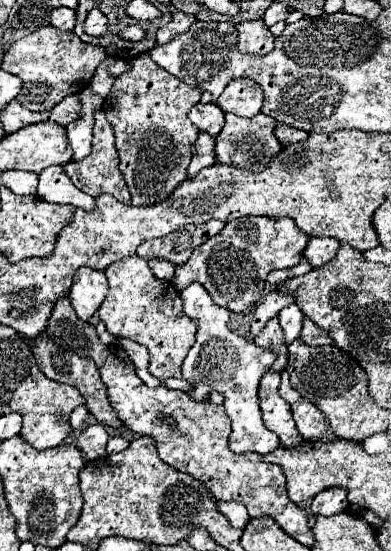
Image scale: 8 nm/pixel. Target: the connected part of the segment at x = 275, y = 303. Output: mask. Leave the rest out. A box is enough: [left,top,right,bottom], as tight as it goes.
[251,288,295,338]

